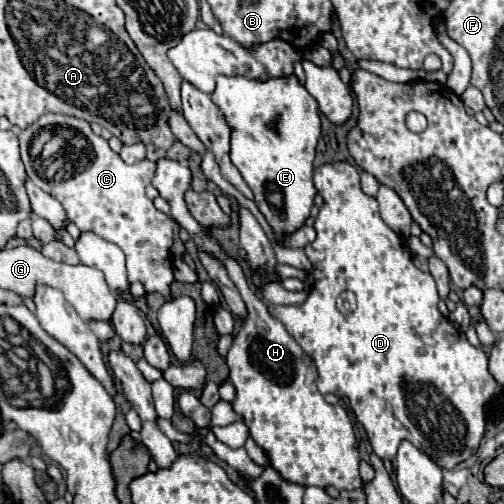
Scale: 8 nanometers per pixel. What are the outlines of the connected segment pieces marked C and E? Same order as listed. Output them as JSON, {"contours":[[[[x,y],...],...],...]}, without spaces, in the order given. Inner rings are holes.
{"contours":[[[[73,117],[73,129],[77,129],[77,131],[85,137],[85,143],[89,143],[89,165],[87,165],[83,171],[73,173],[73,177],[67,179],[67,181],[59,181],[59,183],[53,181],[53,183],[51,183],[51,181],[47,181],[47,179],[37,177],[29,153],[23,151],[21,157],[23,157],[25,165],[27,165],[29,179],[31,179],[35,185],[39,185],[43,191],[47,191],[51,197],[55,197],[55,199],[63,205],[63,209],[67,211],[69,219],[71,219],[81,231],[93,231],[93,233],[97,233],[99,237],[103,237],[105,241],[115,243],[117,247],[121,247],[121,251],[127,255],[127,273],[129,273],[129,281],[131,281],[131,283],[135,283],[135,281],[143,283],[145,293],[155,293],[155,291],[157,291],[157,293],[167,298],[165,303],[171,301],[171,299],[177,299],[177,297],[172,298],[170,293],[171,283],[175,281],[173,263],[171,263],[173,221],[171,221],[165,213],[157,211],[155,205],[153,205],[153,203],[147,199],[147,195],[145,195],[145,187],[151,183],[157,165],[155,165],[153,161],[147,161],[147,159],[141,161],[141,163],[135,163],[135,165],[127,165],[127,163],[109,147],[109,143],[107,143],[103,137],[99,137],[99,135],[95,135],[95,133],[91,131],[89,123],[83,121],[83,119],[75,119],[75,117]]],[[[221,75],[211,99],[233,129],[231,161],[251,187],[253,199],[271,225],[277,243],[283,243],[285,235],[305,225],[317,193],[313,187],[313,159],[321,135],[317,101],[299,85],[295,75],[265,83]],[[269,121],[277,121],[277,129],[269,129]]]]}

